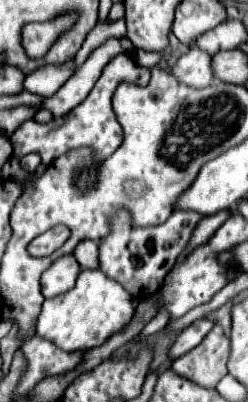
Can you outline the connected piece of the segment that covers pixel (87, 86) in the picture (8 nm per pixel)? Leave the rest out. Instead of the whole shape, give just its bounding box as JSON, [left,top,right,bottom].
[42,40,134,116]

